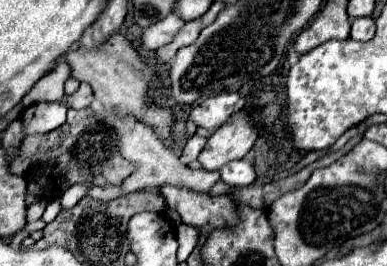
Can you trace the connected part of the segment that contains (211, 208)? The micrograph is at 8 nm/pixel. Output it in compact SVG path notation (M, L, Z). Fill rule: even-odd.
M161 185L161 195L165 197L171 209L177 209L183 223L201 227L201 243L205 243L207 235L217 227L227 227L237 223L235 205L227 195L209 195L191 191L179 185Z

